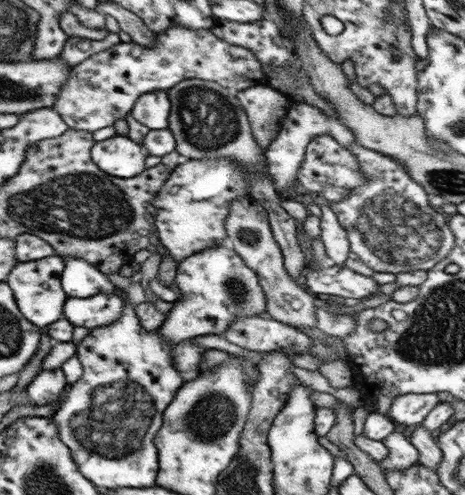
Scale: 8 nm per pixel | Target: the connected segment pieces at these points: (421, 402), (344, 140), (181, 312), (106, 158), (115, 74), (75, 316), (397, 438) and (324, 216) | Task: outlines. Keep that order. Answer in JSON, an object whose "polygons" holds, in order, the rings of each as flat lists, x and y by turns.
{"polygons":[[[436,393,401,395,394,398,387,417,406,427,422,425,429,412,440,404]],[[303,101,293,102,291,107,287,110,284,122,281,124,281,130,270,143,265,153,265,159,267,161,267,169,270,176,272,176,273,185,276,190,284,188,288,190,290,188,301,188,298,184,297,170,301,167,302,161,306,154,306,146,310,142,310,139,320,134,330,134,334,137,342,147,348,147,352,143,358,143,355,140,354,135,350,132,350,129,336,117,328,116,322,110,314,107]],[[229,244,204,248,179,261,175,282,183,295,174,302,165,314,162,326,157,329,161,338,170,344,207,334,224,336,239,316,260,317,267,312,267,298,257,274,246,266,242,257]],[[126,135,101,140,91,148,92,162,110,176,131,179,146,170,144,148]],[[176,26,170,27,167,31,155,33,155,43,151,47,139,45,134,41,121,42,73,66,68,80,65,80,62,85,53,109,70,129,93,133,101,128,113,126,116,120,124,118,134,108,137,98,148,92,168,91,169,88,186,79,216,82,224,88,237,92,256,86,262,82,264,74,264,67,250,49,219,39,211,29,196,30]],[[100,293,91,297,68,297,64,303,64,316,75,327,106,327,121,318,125,298,118,293]],[[394,432,382,442,389,450,389,455,384,460,377,461,384,472,410,468,419,462,418,449,403,434]],[[329,205,319,206,322,214,320,216,321,236,318,240,322,241,330,263,342,267,351,253,346,231,340,226,336,214,332,212]]]}

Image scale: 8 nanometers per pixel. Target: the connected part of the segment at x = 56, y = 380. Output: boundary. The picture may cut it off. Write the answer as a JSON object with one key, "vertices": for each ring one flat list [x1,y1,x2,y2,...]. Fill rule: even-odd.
{"vertices":[[58,369,42,370,26,387,32,406,44,406,57,401,67,386,64,372]]}

